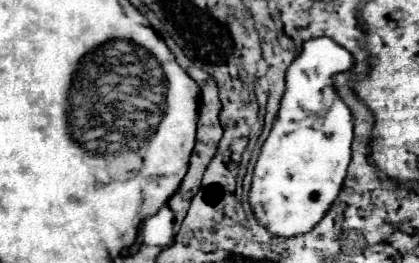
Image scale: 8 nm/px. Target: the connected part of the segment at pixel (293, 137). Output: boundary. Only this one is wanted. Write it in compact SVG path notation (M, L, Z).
M316 38L304 42L302 54L290 64L286 72L284 100L280 104L280 112L272 126L272 132L260 150L249 192L249 203L257 221L274 236L294 238L316 228L342 190L346 168L350 164L354 124L348 106L340 100L332 86L332 76L350 70L352 62L352 54L330 38Z

